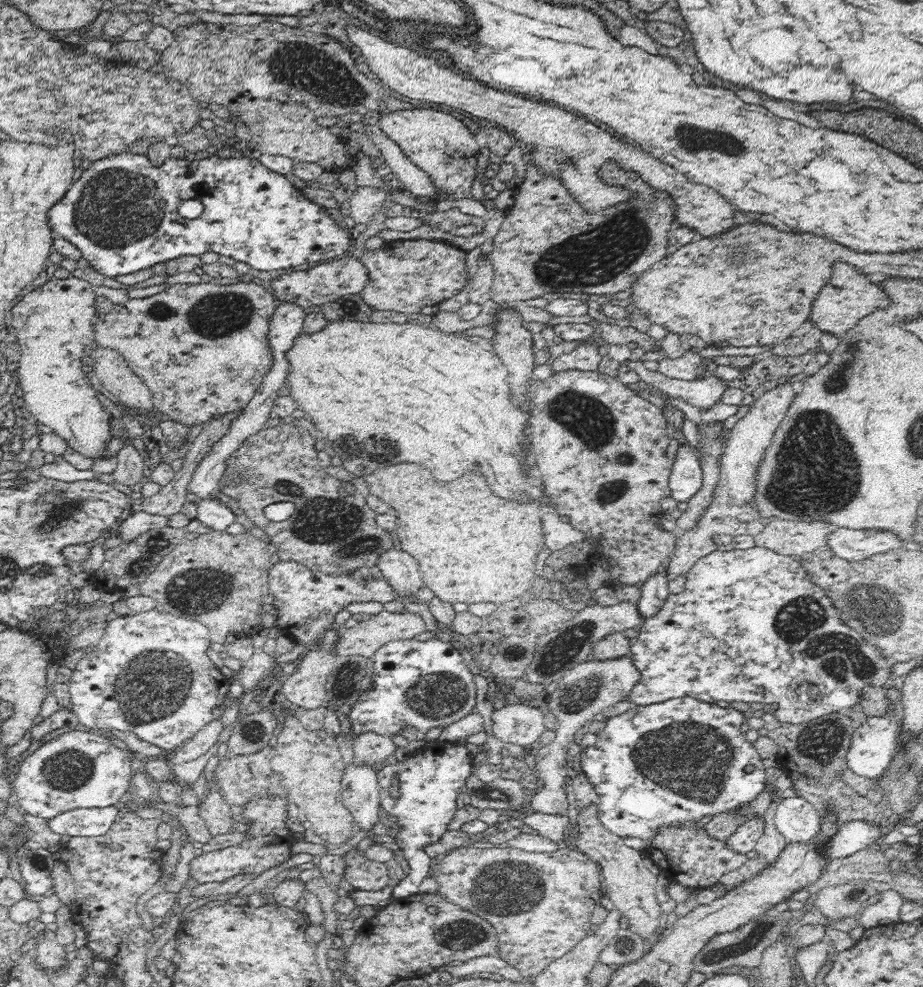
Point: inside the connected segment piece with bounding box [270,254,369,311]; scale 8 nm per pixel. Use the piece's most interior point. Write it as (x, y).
(311, 287)

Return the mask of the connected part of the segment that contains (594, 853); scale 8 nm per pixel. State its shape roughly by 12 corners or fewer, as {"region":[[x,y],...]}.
{"region":[[579,811],[576,852],[598,863],[602,898],[655,943],[658,876],[641,851]]}

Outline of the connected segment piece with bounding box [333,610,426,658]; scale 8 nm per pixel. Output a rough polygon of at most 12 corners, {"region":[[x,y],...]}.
{"region":[[383,610],[341,630],[333,654],[372,658],[426,631],[420,615]]}

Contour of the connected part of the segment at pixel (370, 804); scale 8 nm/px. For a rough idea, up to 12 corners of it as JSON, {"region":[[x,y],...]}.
{"region":[[372,766],[344,768],[344,806],[362,830],[379,825],[380,788]]}

